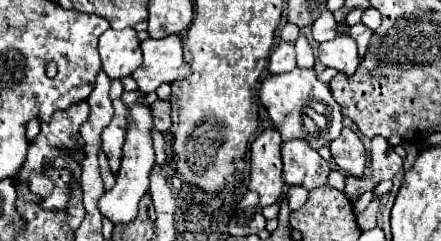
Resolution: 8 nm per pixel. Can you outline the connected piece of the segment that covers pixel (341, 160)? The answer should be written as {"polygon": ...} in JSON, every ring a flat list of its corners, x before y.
{"polygon":[[343,127,341,135,329,145,331,155,335,163,347,171,349,175,361,177,365,171,365,149,357,133,353,133,349,127]]}

